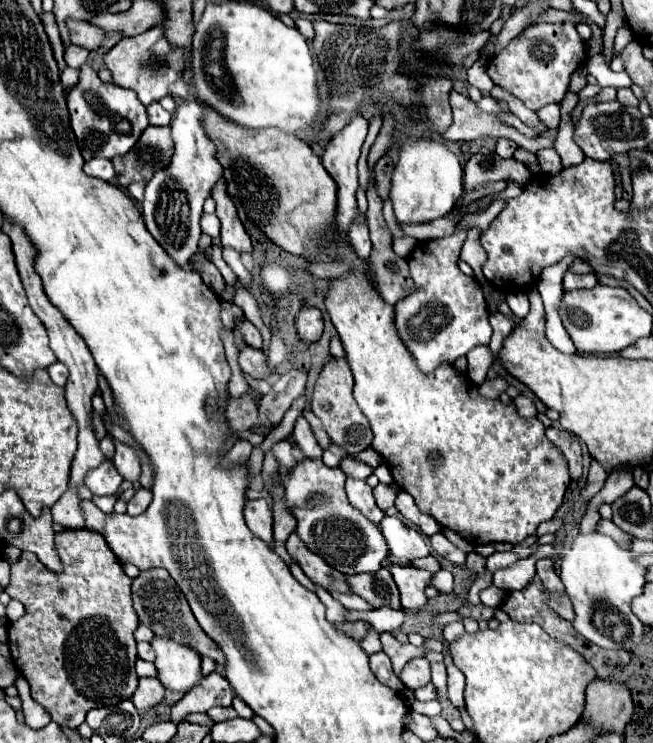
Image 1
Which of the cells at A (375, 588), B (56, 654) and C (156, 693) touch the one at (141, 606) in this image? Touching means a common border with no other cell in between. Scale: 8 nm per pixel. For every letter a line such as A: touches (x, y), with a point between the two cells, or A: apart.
A: apart
B: touches (132, 604)
C: apart

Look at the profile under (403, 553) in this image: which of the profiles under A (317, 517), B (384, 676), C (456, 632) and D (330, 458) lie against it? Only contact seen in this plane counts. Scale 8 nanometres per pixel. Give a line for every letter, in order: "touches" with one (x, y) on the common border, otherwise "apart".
A: touches (384, 538)
B: apart
C: apart
D: apart

